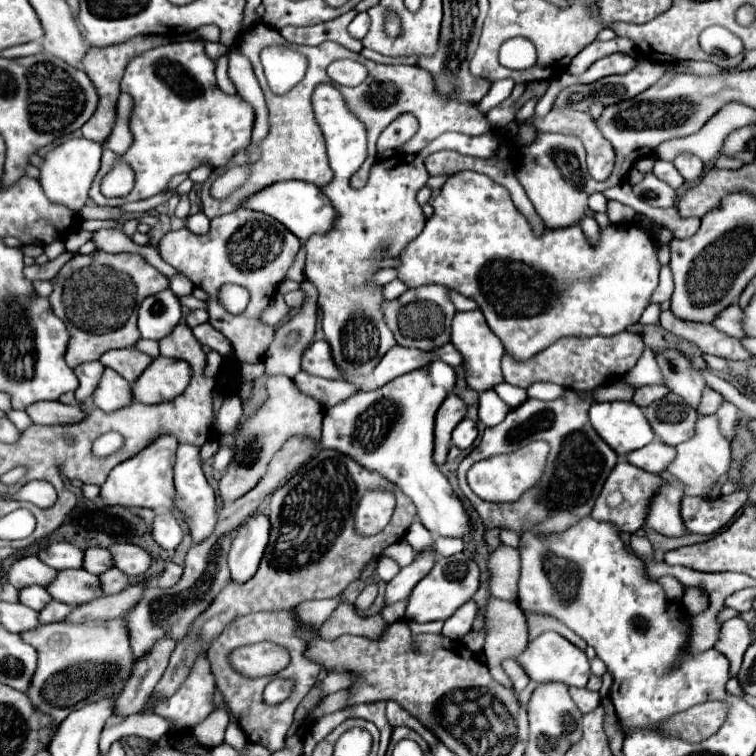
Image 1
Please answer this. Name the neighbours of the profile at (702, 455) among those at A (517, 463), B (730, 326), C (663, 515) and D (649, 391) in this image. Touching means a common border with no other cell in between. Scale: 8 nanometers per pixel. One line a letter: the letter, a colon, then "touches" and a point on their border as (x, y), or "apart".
A: apart
B: apart
C: touches (679, 483)
D: apart

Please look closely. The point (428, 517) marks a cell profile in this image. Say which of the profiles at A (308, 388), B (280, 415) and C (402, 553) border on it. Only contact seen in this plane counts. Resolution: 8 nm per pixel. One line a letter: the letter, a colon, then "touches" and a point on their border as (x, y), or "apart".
A: touches (343, 399)
B: touches (321, 426)
C: apart

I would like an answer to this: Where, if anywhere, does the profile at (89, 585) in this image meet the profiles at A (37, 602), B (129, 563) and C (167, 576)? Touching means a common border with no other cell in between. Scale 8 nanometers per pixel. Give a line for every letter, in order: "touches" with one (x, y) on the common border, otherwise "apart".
A: touches (49, 593)
B: apart
C: apart

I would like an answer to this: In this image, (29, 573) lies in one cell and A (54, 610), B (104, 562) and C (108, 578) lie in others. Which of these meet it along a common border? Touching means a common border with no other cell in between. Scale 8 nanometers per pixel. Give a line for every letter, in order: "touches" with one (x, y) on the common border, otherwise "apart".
A: apart
B: apart
C: apart

